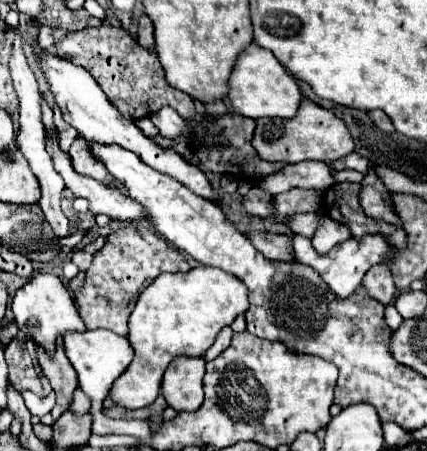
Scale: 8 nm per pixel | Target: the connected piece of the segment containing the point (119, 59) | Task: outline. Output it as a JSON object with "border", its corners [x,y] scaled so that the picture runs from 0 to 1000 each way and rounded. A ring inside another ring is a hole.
{"border":[[[241,51],[237,60],[204,60],[176,73],[157,73],[138,95],[129,95],[129,109],[133,126],[162,131],[171,135],[171,144],[204,153],[232,184],[260,233],[307,268],[349,259],[382,233],[405,237],[433,264],[447,264],[457,255],[447,215],[438,206],[419,206],[386,180],[386,157],[368,131],[368,118],[335,109],[293,64],[269,64],[255,51]]]}

